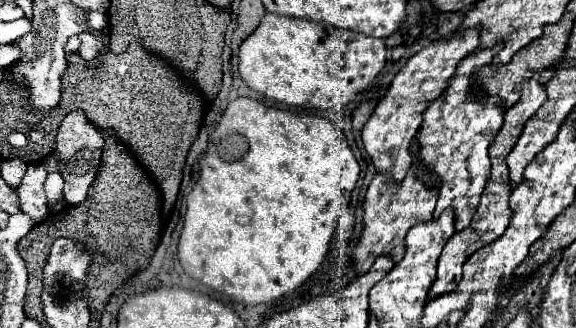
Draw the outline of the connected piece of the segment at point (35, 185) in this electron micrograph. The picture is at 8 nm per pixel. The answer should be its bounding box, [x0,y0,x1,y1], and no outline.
[17,165,49,223]

